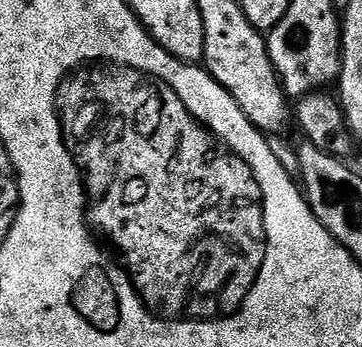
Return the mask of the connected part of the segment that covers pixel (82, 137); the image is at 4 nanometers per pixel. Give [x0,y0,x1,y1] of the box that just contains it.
[56,64,266,320]

